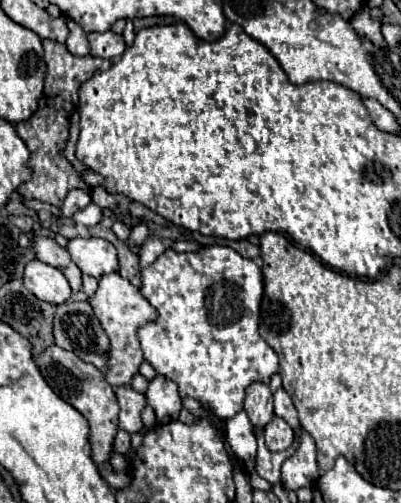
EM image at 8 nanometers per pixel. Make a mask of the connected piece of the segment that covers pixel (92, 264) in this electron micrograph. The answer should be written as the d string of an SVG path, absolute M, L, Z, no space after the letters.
M98 237L70 239L68 241L68 253L84 275L98 279L106 273L118 271L116 249L106 239L98 239Z

